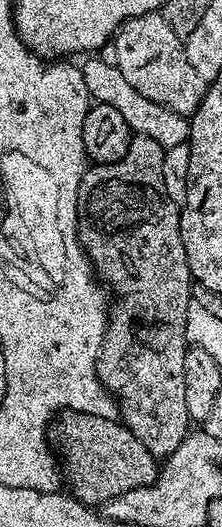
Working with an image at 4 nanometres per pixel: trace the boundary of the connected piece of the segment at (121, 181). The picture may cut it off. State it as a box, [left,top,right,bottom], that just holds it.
[79,136,193,459]

